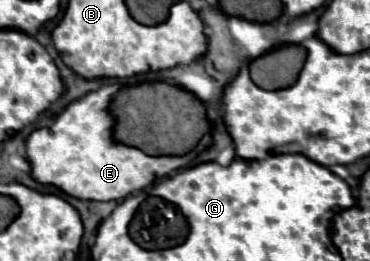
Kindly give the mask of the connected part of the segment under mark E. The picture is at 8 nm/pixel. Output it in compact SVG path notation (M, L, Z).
M110 84L110 86L102 86L96 92L88 92L84 98L72 102L52 124L52 128L40 128L34 130L28 140L26 140L26 154L32 166L32 178L38 180L40 184L52 184L60 190L64 190L66 194L80 198L80 200L98 200L98 202L110 202L110 200L122 200L132 192L144 190L146 186L150 186L156 178L168 176L170 172L182 168L184 164L190 164L190 160L202 152L204 148L208 148L212 144L212 134L206 134L206 138L202 138L202 142L196 146L194 152L186 154L186 156L148 156L138 148L130 148L126 144L114 142L112 134L114 134L114 126L116 126L116 118L110 112L110 102L114 98L114 94L118 92L118 84Z

